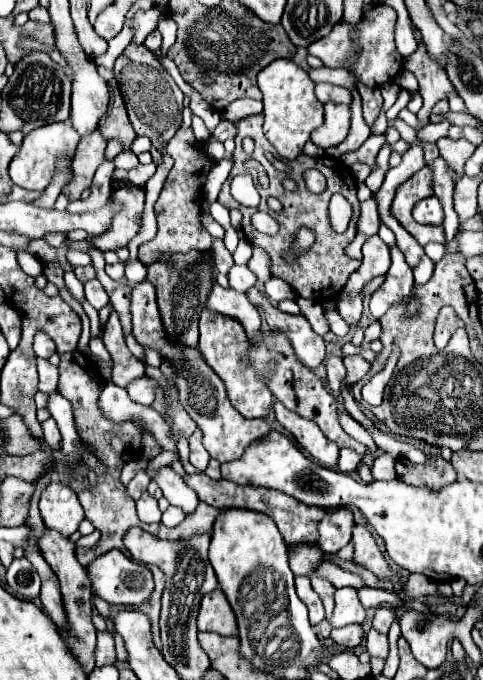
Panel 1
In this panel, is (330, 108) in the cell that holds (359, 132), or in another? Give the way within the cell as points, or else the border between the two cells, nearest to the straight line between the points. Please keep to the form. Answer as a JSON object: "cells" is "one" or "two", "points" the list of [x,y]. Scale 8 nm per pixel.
{"cells":"two","points":[[324,151],[327,148],[341,144],[349,135],[350,105]]}

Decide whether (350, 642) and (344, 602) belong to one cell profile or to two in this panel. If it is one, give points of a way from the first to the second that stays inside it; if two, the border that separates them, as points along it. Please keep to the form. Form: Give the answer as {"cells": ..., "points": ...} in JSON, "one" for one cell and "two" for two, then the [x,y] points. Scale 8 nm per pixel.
{"cells":"two","points":[[333,629],[343,628],[343,626],[350,626],[351,624],[361,625]]}

